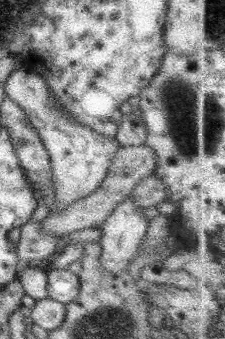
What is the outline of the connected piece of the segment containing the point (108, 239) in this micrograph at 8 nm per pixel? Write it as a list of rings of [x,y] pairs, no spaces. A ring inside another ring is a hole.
[[[126,198],[116,205],[100,226],[102,238],[97,250],[103,270],[111,276],[128,270],[128,263],[140,253],[142,241],[148,233],[149,221],[142,208]]]

